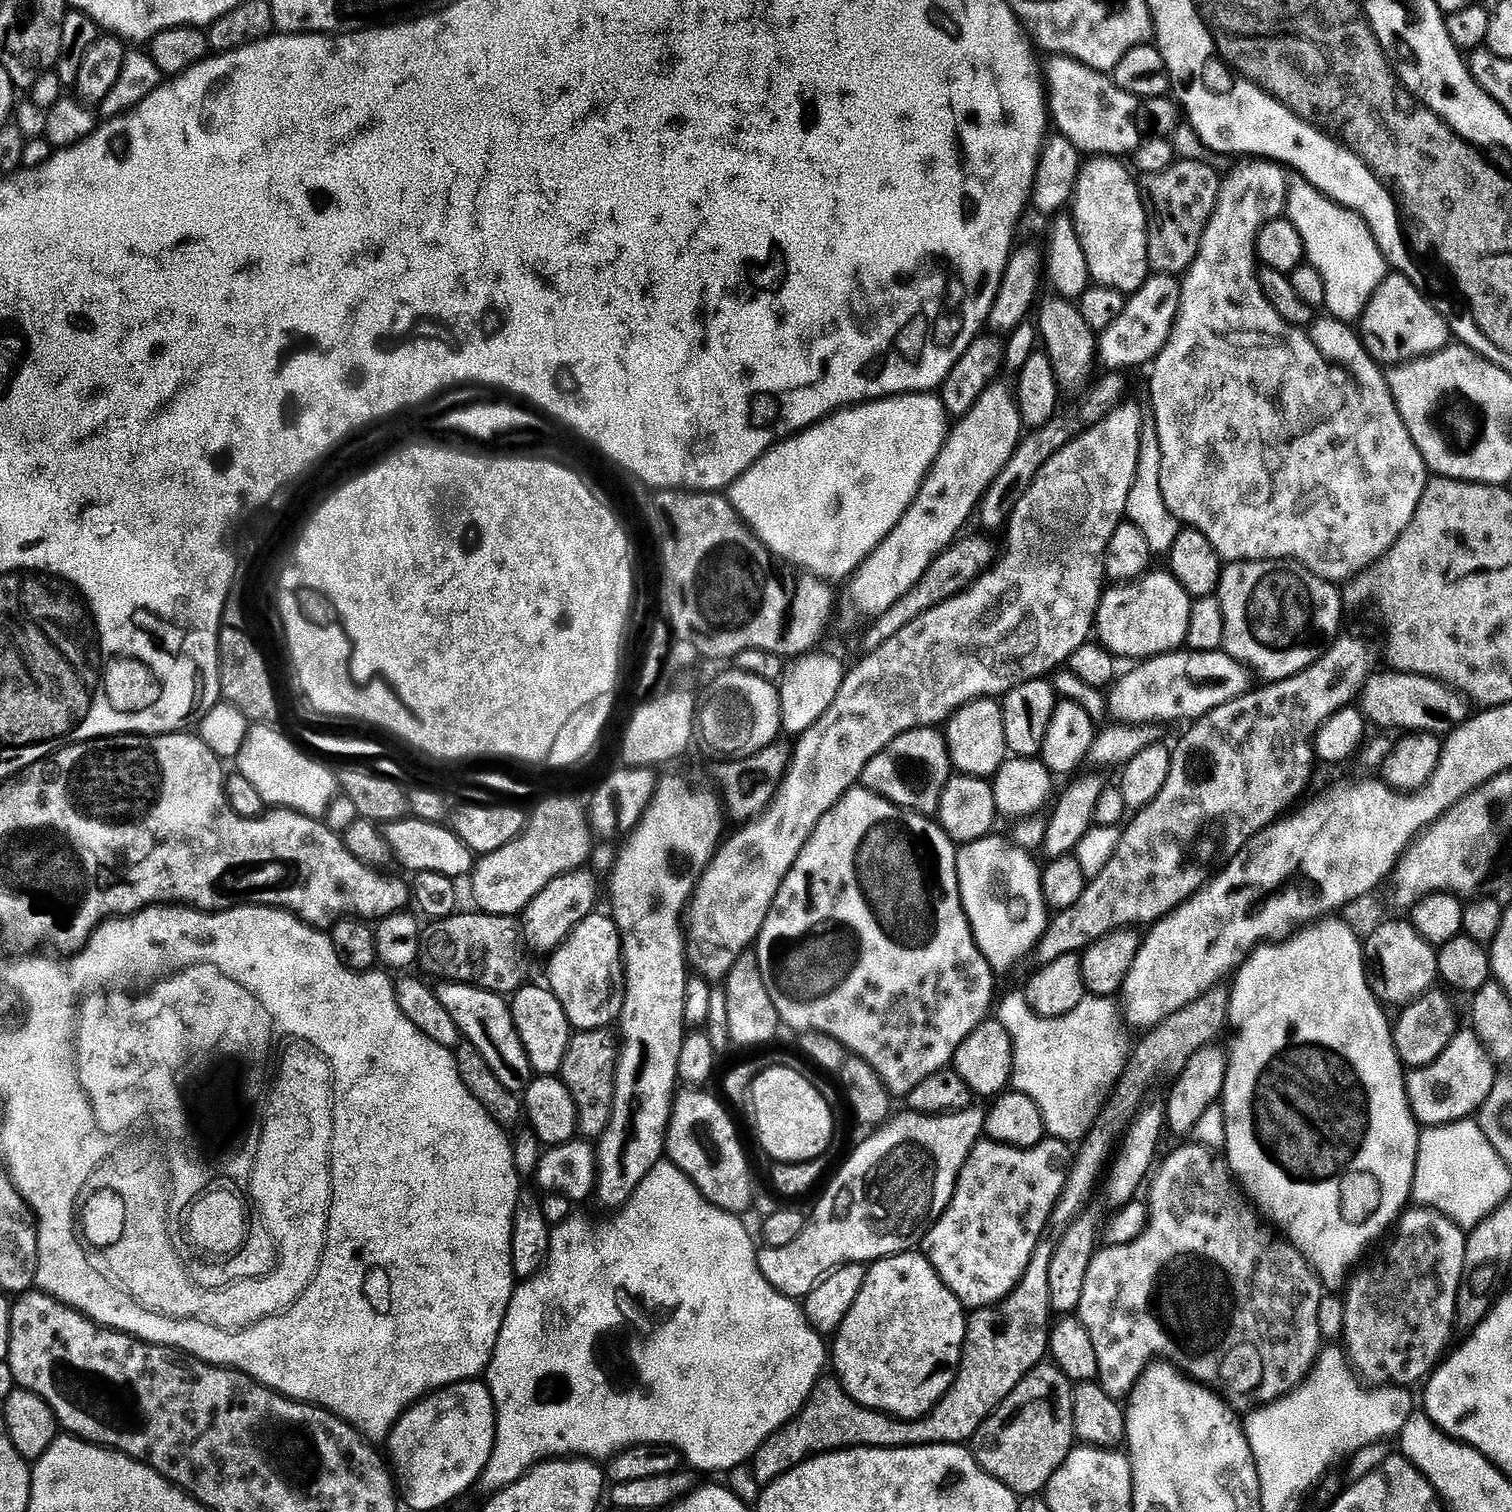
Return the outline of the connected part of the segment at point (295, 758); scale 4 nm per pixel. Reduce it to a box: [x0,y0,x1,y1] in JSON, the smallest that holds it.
[236,725,340,819]

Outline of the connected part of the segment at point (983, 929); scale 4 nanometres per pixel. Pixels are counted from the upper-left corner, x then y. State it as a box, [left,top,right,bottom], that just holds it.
[956,834,1050,973]

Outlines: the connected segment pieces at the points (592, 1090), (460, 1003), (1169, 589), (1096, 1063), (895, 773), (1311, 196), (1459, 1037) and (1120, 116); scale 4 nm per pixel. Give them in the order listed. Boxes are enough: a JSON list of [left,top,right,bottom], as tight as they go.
[[558,1030,618,1138],[439,983,534,1093],[1095,570,1193,662],[998,991,1130,1142],[862,727,953,814],[1287,183,1385,321],[1407,1030,1497,1126],[1046,54,1180,158]]

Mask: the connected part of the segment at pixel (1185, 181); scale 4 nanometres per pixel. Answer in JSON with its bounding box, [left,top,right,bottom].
[1139,159,1221,274]

